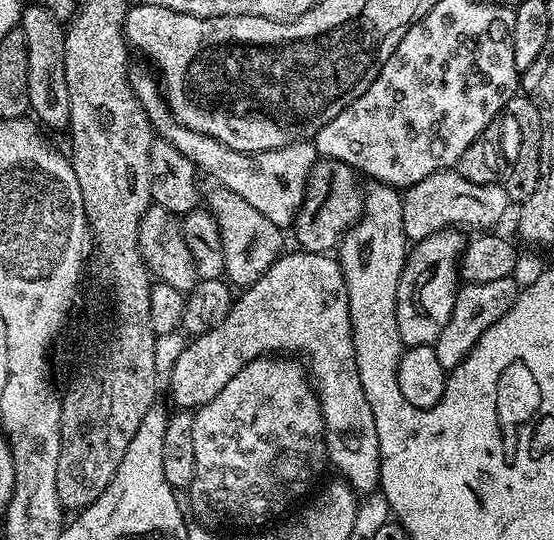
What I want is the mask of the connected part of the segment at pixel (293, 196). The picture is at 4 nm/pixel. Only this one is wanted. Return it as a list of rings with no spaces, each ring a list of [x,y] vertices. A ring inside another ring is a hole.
[[[131,65],[127,69],[126,78],[130,81],[130,88],[138,103],[144,108],[155,131],[166,141],[171,142],[176,148],[176,152],[184,152],[184,156],[188,156],[191,164],[201,173],[203,170],[204,173],[211,174],[217,185],[228,188],[232,192],[236,192],[236,196],[248,200],[248,204],[252,204],[252,208],[256,208],[256,212],[268,216],[268,220],[272,220],[272,224],[276,224],[280,228],[289,227],[302,203],[308,172],[314,161],[320,157],[313,141],[293,142],[279,150],[265,150],[259,154],[245,154],[228,148],[212,136],[183,126],[171,113],[155,71],[149,65],[146,66]]]

